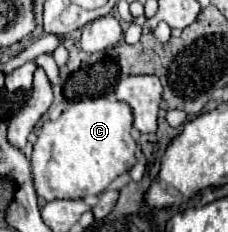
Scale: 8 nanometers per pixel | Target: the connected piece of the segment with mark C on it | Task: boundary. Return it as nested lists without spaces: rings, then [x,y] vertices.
[[[104,93],[98,97],[88,97],[72,101],[72,105],[62,111],[54,121],[46,121],[38,129],[38,141],[32,151],[32,179],[38,197],[44,201],[54,199],[82,199],[88,195],[100,195],[118,175],[130,171],[136,163],[136,141],[132,137],[132,107],[114,97],[114,93]]]

